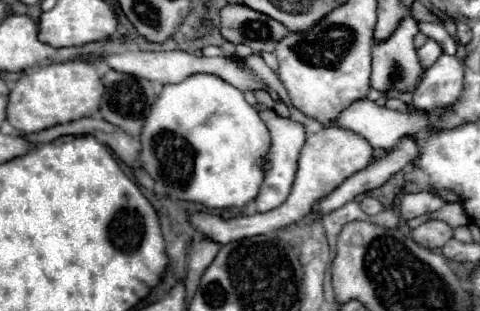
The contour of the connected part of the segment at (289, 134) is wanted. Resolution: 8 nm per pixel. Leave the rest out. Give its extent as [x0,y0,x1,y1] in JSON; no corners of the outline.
[256,110,304,212]

